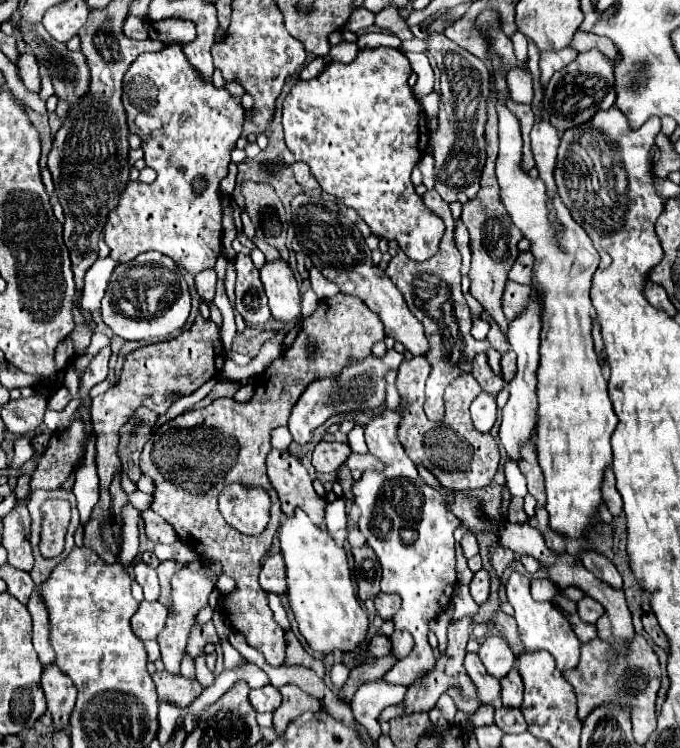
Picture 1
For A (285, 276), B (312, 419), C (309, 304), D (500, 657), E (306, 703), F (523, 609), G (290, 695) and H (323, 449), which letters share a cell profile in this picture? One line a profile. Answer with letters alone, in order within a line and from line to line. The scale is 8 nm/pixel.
A
B
C
D
E G
F
H

